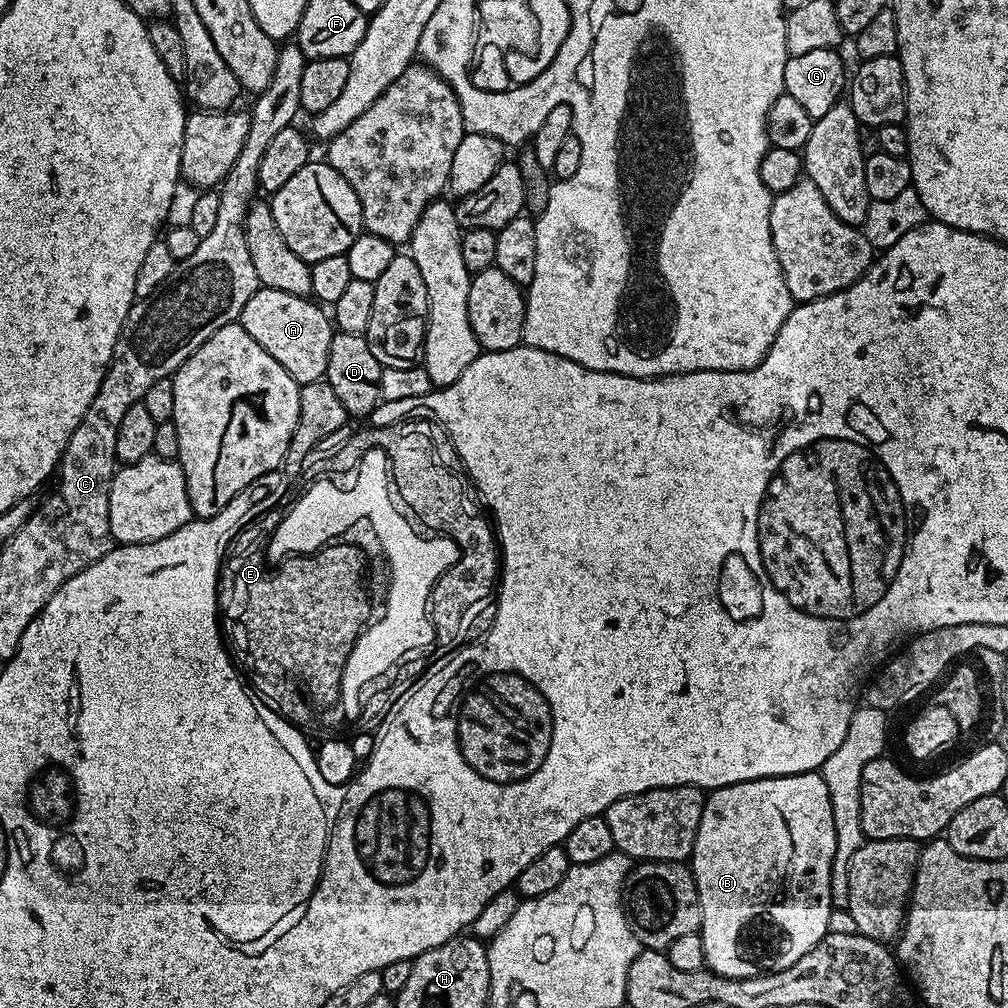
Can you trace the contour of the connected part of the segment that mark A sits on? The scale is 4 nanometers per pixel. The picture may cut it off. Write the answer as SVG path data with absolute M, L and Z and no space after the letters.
M261 286L256 289L250 302L246 302L238 323L297 384L325 379L334 324L329 313L315 299Z

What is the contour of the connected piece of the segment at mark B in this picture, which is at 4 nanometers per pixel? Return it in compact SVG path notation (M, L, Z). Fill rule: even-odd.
M819 771L803 772L793 776L767 776L761 780L747 780L709 791L704 801L702 822L698 822L698 834L694 838L694 850L690 857L692 877L696 880L698 898L702 906L699 934L702 938L707 971L716 972L726 978L750 978L760 976L763 972L786 970L786 966L794 966L794 962L798 962L802 954L808 954L818 942L822 942L822 938L829 933L828 923L833 909L830 898L830 878L835 849L836 835L834 834L834 814L830 810L830 794Z

